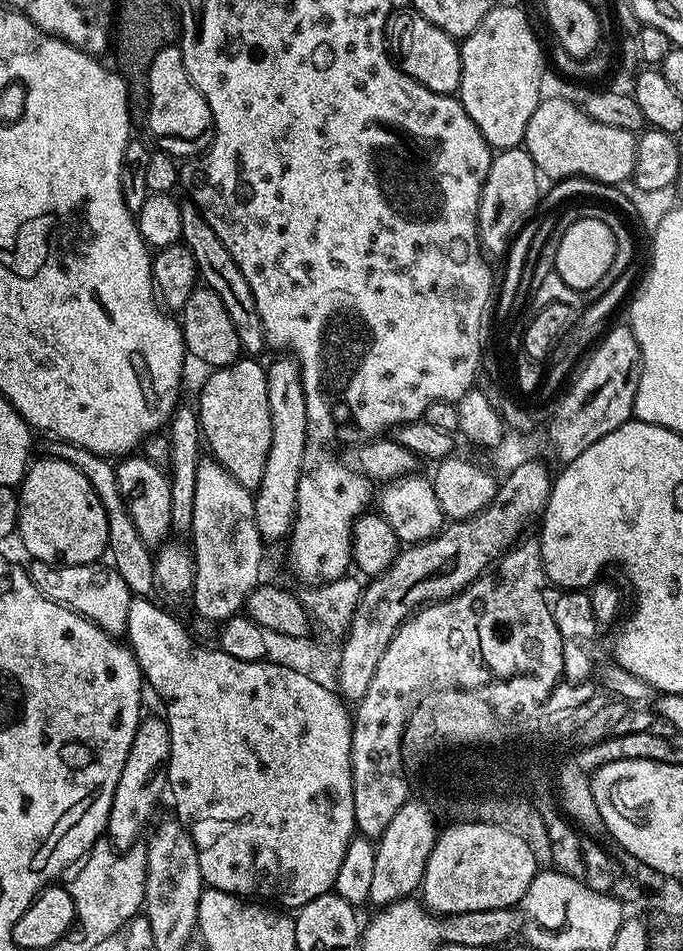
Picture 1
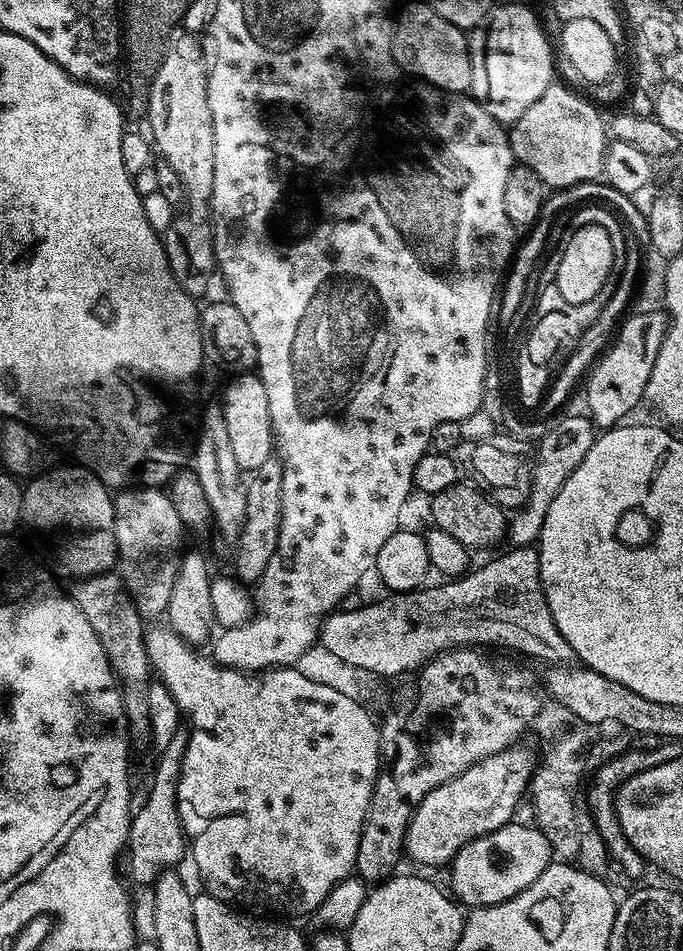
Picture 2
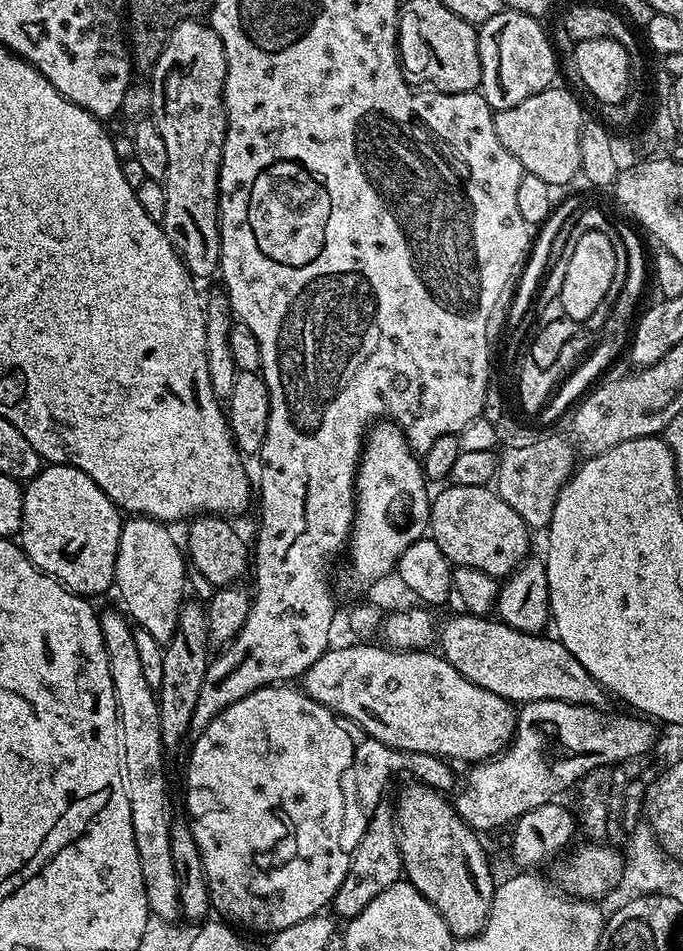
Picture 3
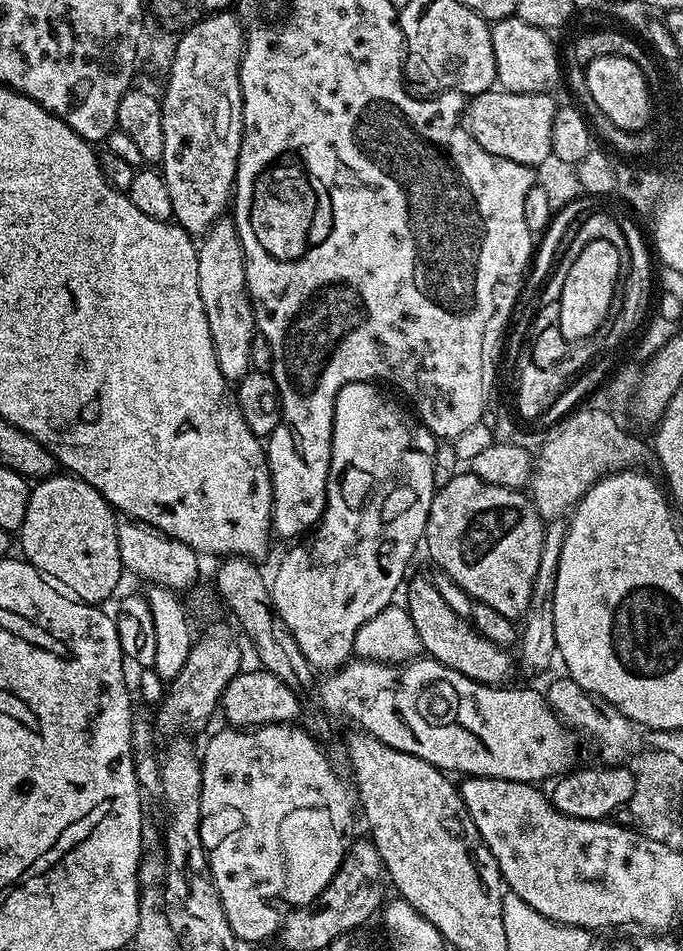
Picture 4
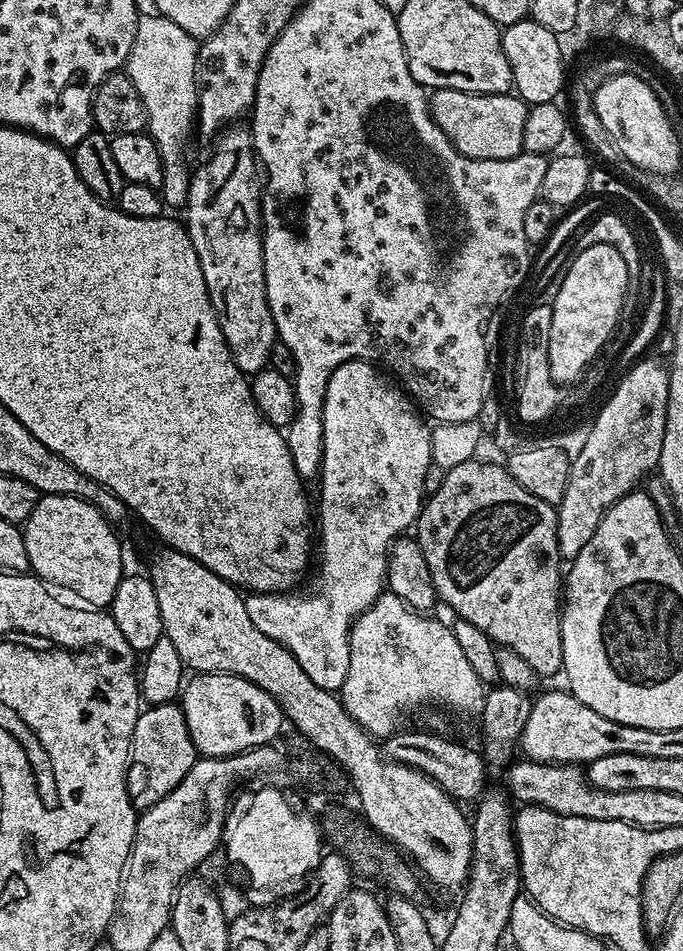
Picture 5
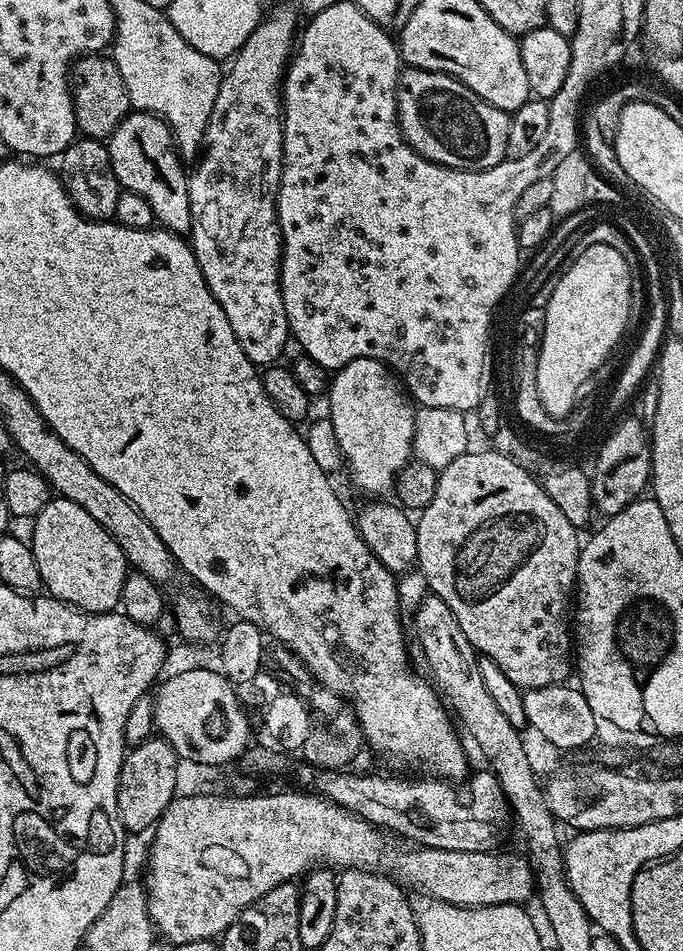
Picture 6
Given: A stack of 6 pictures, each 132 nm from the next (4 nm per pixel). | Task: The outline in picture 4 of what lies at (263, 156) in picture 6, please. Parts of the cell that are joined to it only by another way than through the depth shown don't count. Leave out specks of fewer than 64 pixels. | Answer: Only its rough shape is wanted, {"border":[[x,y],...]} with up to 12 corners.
{"border":[[221,218],[199,241],[198,294],[218,370],[252,368],[256,315],[242,242]]}

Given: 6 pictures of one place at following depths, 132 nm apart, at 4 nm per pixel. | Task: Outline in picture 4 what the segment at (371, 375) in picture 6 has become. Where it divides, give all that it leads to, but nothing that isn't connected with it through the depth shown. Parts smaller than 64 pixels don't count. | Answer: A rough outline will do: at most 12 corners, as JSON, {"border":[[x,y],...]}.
{"border":[[338,390],[324,517],[270,576],[335,670],[421,547],[437,437]]}

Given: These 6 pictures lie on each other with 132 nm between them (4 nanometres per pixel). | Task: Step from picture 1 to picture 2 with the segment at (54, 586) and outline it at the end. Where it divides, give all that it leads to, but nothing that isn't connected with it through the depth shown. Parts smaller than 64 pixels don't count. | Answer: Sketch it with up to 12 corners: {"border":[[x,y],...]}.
{"border":[[115,571],[71,598],[120,686],[129,737],[148,736],[145,621]]}

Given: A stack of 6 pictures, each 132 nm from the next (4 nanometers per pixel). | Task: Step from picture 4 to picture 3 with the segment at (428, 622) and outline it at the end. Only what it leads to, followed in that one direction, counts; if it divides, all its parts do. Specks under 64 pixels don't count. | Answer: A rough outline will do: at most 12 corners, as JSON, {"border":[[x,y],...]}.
{"border":[[459,615],[438,648],[462,678],[520,706],[603,705],[559,639]]}

